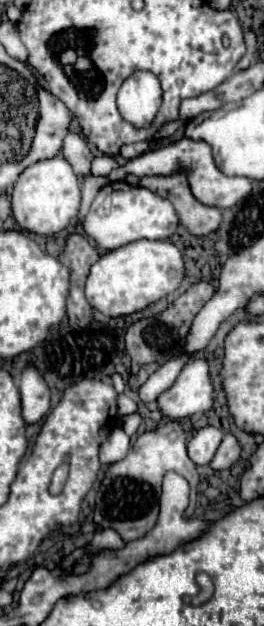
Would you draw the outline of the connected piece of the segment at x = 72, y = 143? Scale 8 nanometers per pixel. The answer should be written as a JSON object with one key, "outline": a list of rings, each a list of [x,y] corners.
{"outline":[[[74,131],[66,133],[64,143],[62,143],[62,153],[78,177],[90,175],[90,161],[94,155],[92,155],[86,139],[80,133],[74,133]]]}

